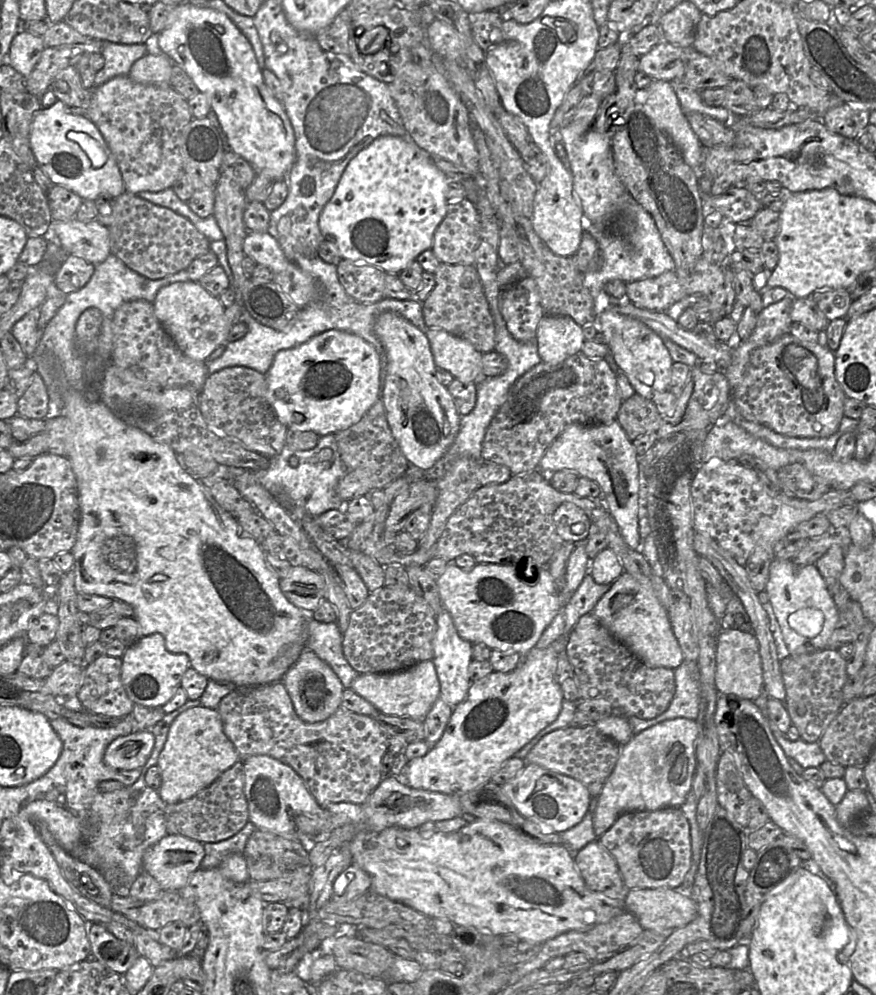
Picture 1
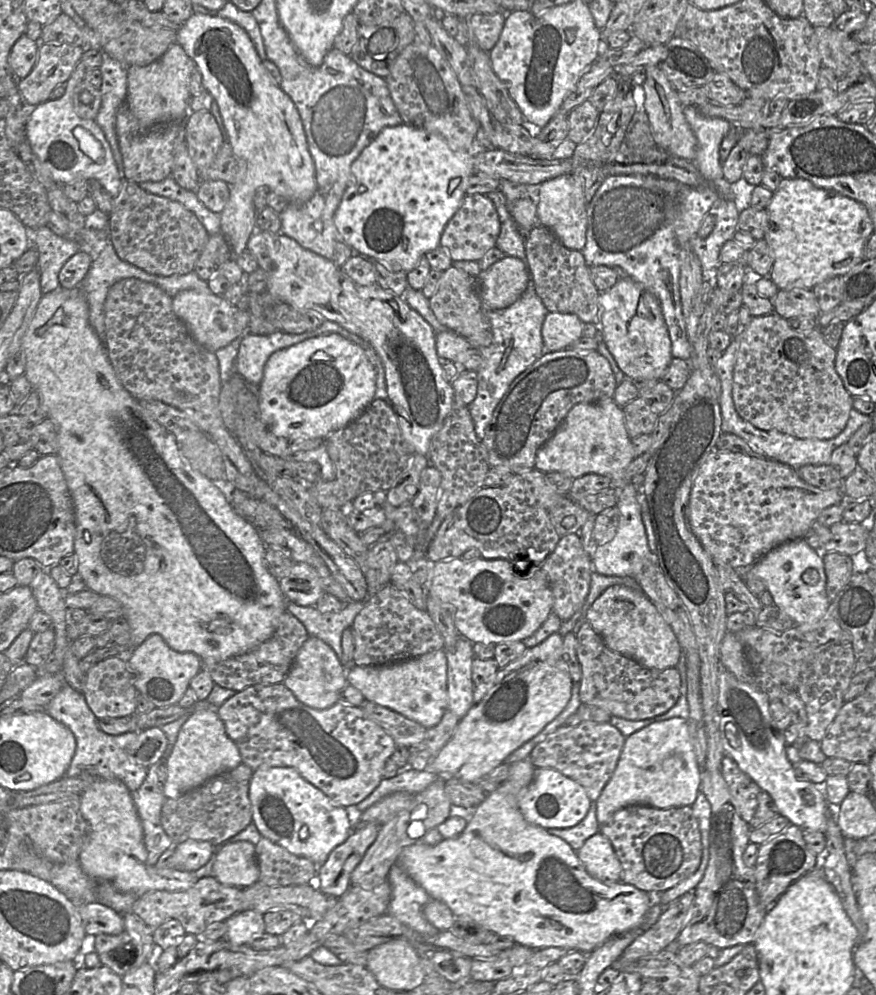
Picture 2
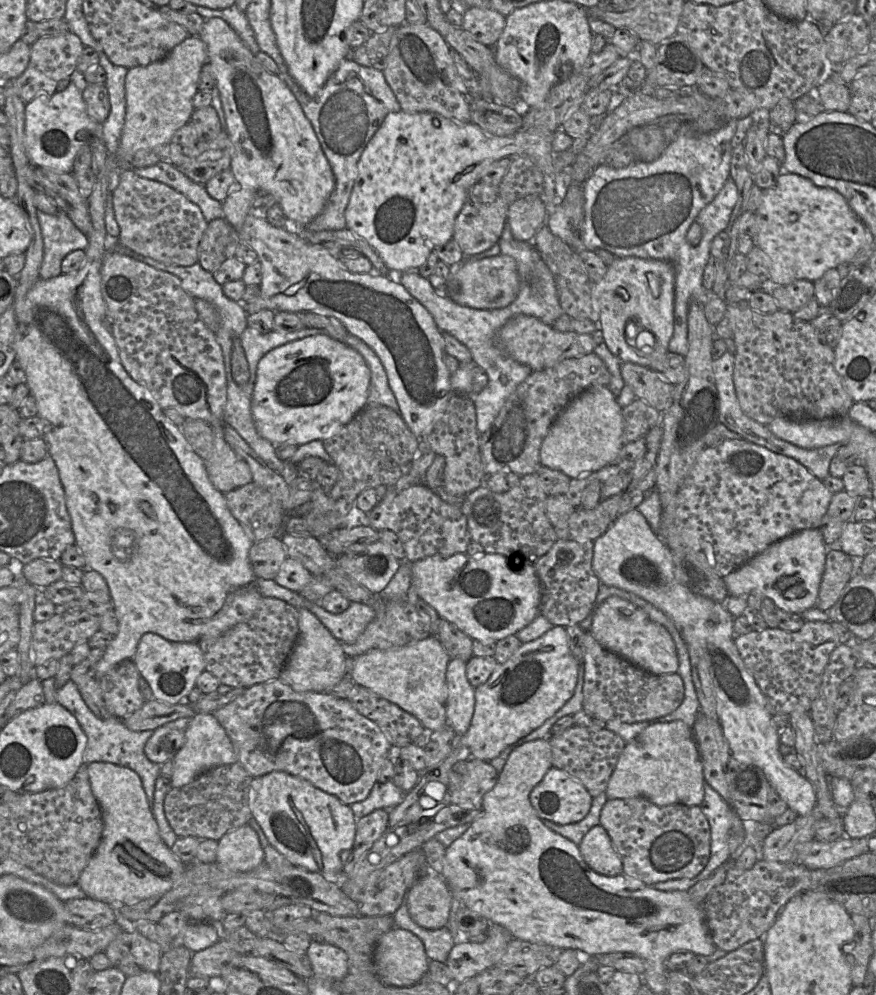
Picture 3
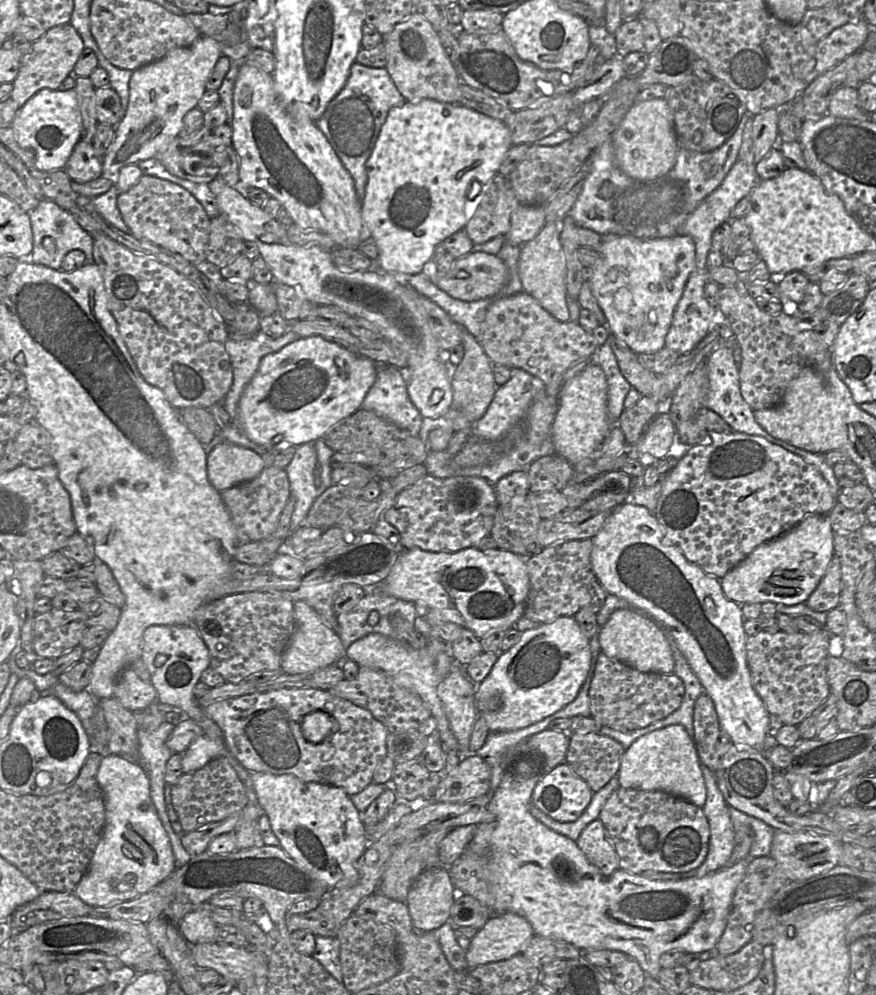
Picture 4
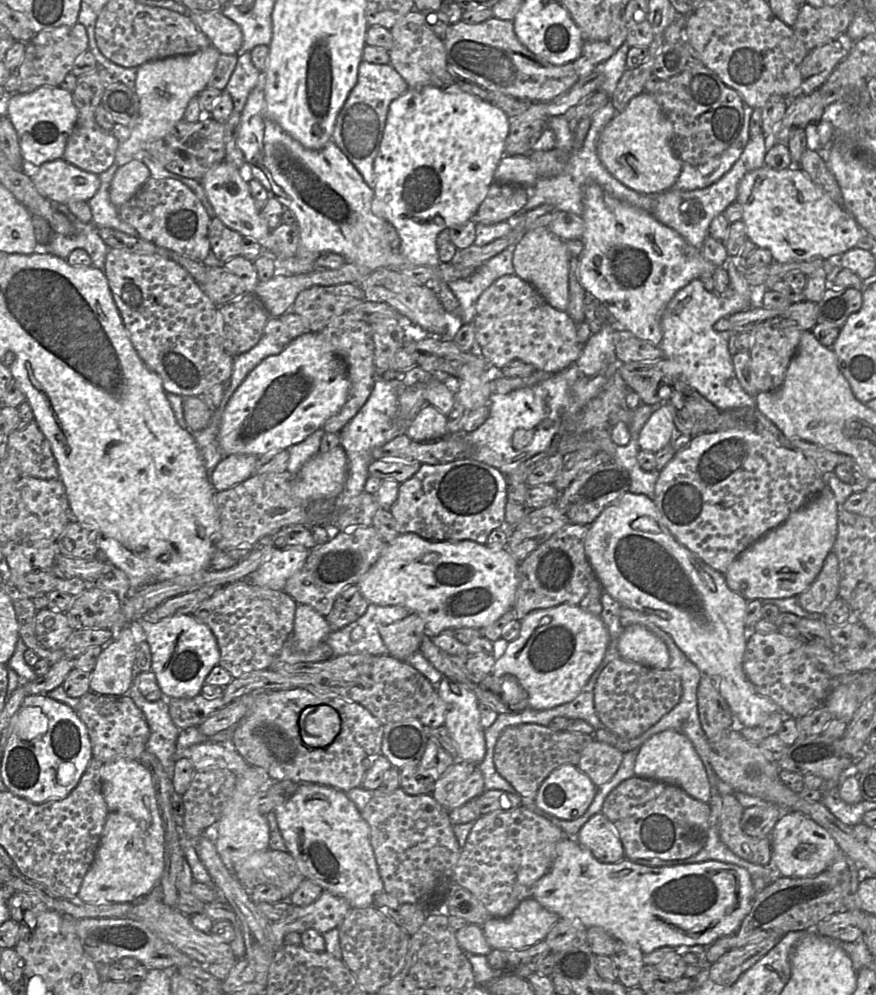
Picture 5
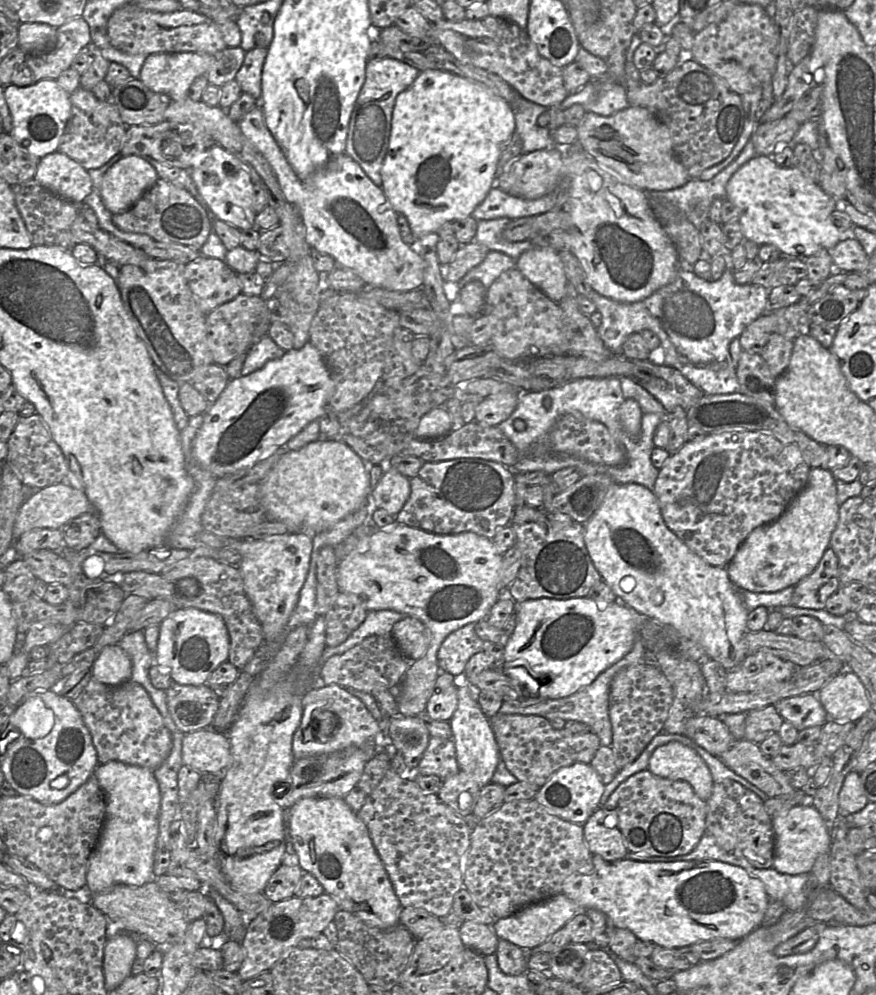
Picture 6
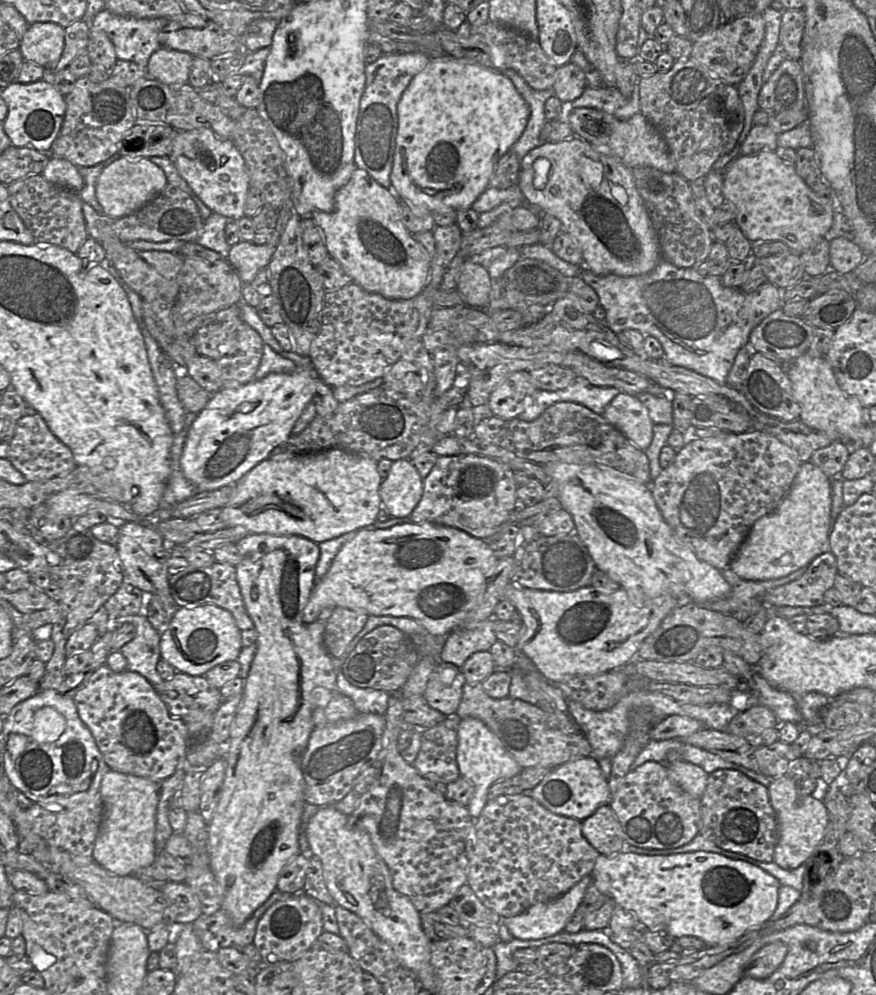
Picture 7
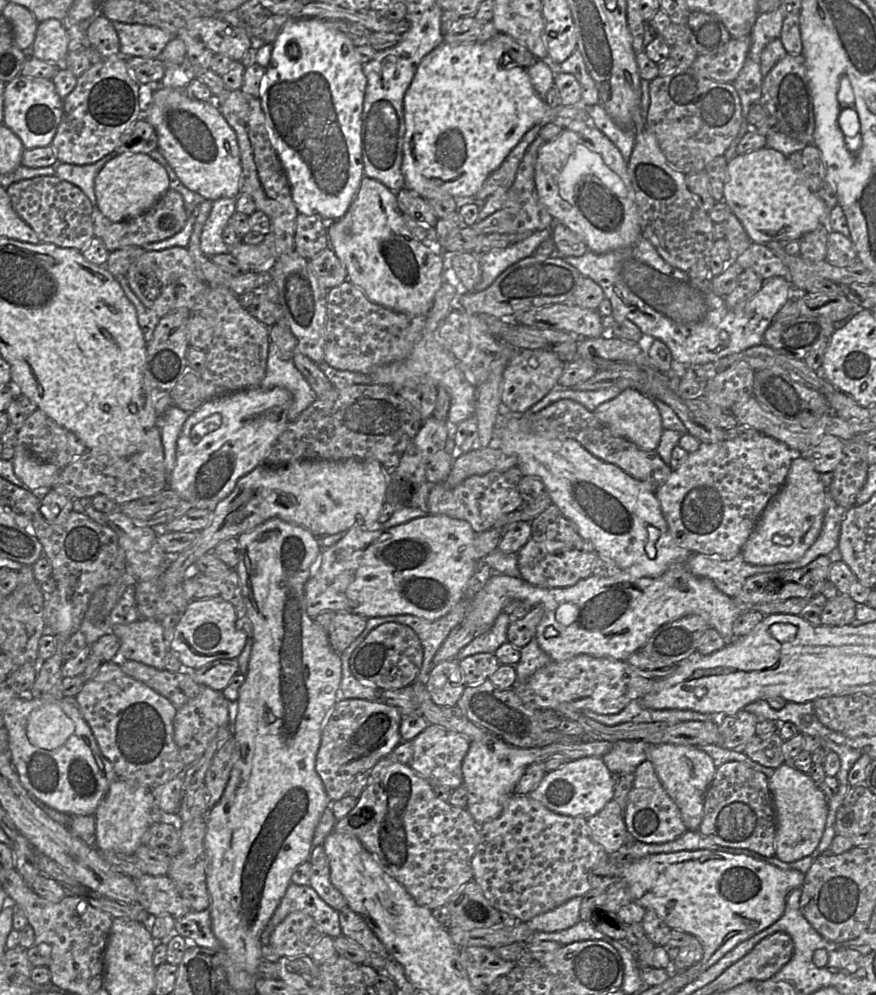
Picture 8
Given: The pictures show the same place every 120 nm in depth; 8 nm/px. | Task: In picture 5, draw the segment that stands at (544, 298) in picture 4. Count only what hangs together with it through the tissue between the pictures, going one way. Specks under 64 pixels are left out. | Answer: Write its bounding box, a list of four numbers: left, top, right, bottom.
[513,228,569,311]

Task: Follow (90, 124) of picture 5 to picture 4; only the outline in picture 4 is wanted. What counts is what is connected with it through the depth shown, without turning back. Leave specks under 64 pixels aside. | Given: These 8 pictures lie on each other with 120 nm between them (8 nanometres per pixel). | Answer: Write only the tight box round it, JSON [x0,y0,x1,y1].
[64,142,103,183]

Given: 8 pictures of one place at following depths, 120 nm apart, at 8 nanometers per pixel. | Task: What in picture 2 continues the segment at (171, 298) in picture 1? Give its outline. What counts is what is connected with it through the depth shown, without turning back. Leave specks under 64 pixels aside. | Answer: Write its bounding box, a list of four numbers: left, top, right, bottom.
[172,290,250,352]

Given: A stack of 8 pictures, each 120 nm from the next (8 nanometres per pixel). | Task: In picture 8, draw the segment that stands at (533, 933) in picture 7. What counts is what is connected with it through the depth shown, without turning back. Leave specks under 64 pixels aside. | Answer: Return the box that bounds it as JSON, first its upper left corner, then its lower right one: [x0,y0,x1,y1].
[527,897,581,932]

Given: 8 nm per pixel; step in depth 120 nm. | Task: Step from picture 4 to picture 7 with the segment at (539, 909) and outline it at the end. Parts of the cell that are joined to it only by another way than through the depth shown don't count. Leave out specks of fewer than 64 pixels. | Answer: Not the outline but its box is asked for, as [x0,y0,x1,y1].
[591,851,781,947]

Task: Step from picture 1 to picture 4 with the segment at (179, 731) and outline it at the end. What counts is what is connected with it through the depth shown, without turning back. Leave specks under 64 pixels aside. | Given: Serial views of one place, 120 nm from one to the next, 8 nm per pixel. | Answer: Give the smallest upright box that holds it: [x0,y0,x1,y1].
[182,734,226,774]

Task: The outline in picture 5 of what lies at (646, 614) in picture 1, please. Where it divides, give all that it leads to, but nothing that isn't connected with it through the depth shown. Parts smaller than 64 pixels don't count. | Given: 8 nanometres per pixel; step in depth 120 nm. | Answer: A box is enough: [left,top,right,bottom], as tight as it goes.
[618,625,670,670]

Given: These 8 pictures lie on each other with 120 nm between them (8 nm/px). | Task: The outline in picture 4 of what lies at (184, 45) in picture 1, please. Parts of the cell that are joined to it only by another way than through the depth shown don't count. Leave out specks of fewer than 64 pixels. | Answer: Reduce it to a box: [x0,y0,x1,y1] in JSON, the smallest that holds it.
[231,62,369,247]

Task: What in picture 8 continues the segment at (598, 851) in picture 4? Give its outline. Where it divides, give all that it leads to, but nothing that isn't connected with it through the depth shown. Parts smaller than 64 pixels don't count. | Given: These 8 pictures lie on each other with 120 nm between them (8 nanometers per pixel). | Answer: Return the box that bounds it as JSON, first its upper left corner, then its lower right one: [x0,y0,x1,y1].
[587,801,628,856]

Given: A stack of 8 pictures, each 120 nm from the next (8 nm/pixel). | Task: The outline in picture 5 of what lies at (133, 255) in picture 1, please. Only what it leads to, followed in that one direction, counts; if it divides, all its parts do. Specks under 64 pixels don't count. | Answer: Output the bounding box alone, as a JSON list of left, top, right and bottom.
[119,177,211,262]

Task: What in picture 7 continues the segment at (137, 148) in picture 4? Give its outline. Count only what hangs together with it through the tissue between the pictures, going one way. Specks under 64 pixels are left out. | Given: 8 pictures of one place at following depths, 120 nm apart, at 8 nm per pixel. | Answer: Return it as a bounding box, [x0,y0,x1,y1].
[147,47,193,84]

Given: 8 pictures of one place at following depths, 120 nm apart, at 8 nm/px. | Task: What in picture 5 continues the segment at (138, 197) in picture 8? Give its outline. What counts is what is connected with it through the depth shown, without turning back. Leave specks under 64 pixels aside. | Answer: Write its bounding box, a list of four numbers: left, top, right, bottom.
[109,158,150,208]

